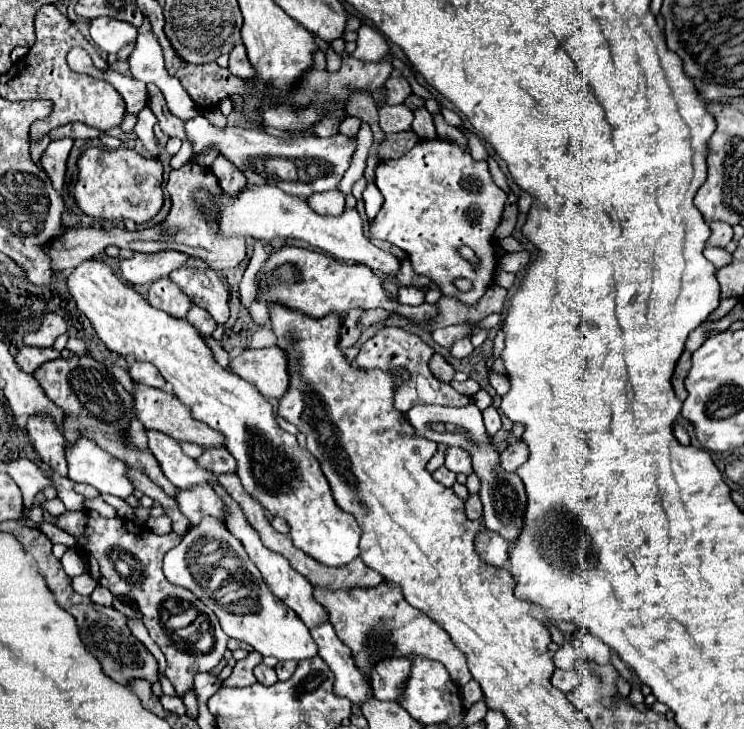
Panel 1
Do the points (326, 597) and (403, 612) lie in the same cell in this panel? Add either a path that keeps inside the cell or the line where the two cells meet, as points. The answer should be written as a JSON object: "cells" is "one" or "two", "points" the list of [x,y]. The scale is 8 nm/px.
{"cells":"one","points":[[388,625],[398,621]]}

